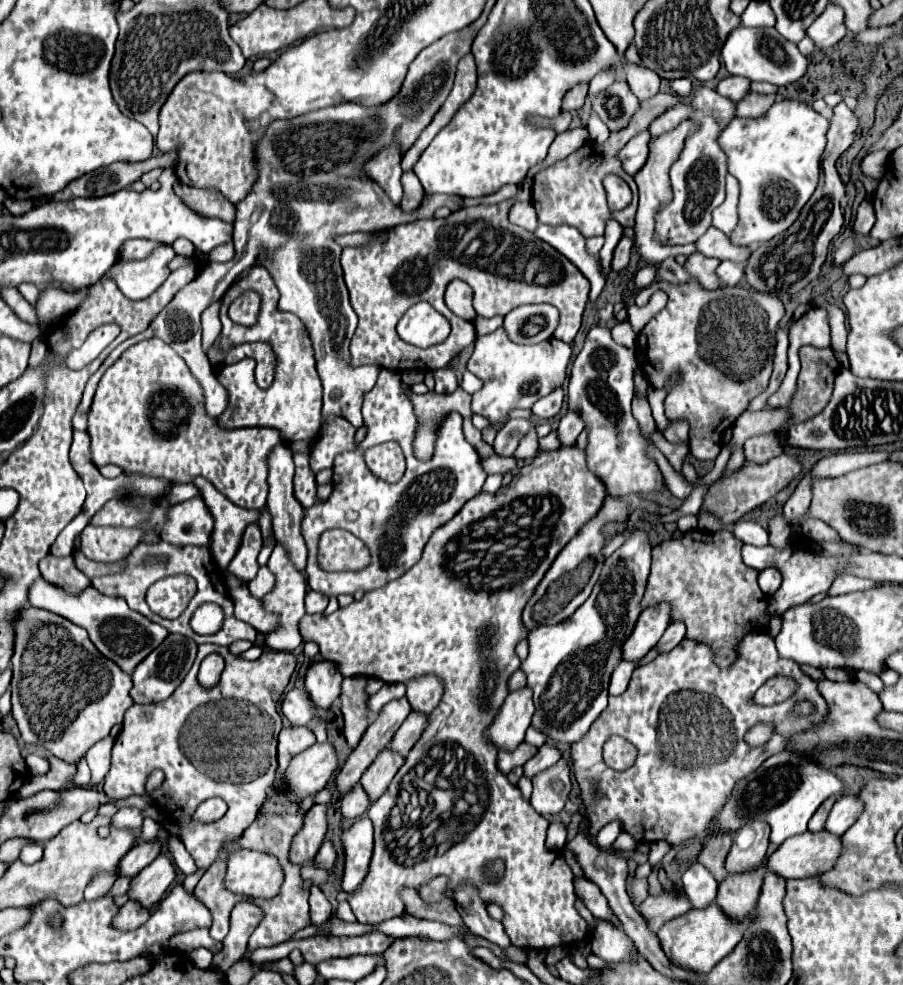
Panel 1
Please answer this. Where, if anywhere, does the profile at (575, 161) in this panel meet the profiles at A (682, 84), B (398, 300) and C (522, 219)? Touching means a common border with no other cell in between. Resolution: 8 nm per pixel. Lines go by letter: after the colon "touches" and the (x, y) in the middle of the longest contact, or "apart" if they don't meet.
A: touches (676, 94)
B: touches (531, 189)
C: touches (535, 212)

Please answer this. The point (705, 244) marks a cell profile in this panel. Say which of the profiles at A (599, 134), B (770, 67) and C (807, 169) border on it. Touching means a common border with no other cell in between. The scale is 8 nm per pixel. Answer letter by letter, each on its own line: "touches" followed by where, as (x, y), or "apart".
A: apart
B: apart
C: touches (737, 244)

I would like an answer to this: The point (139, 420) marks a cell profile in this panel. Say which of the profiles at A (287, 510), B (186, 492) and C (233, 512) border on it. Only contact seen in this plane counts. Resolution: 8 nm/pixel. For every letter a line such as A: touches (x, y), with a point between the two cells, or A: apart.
A: touches (268, 472)
B: touches (182, 482)
C: touches (223, 493)

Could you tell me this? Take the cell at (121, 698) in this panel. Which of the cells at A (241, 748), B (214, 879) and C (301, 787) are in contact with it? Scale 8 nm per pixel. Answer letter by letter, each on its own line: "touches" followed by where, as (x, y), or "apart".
A: touches (126, 712)
B: apart
C: apart

